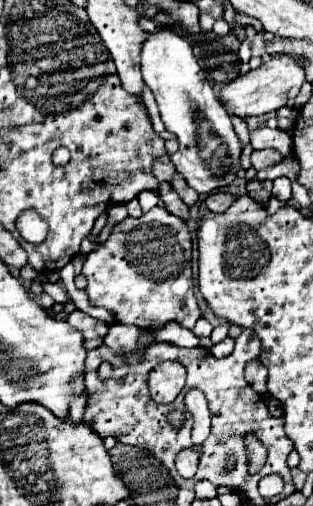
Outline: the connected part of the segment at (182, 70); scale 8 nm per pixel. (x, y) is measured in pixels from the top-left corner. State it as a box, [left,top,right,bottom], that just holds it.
[140,28,242,194]

